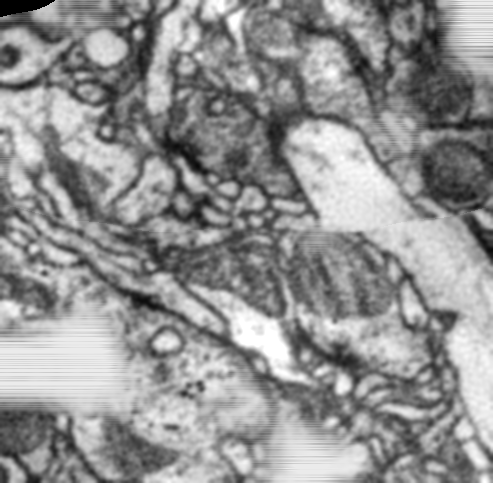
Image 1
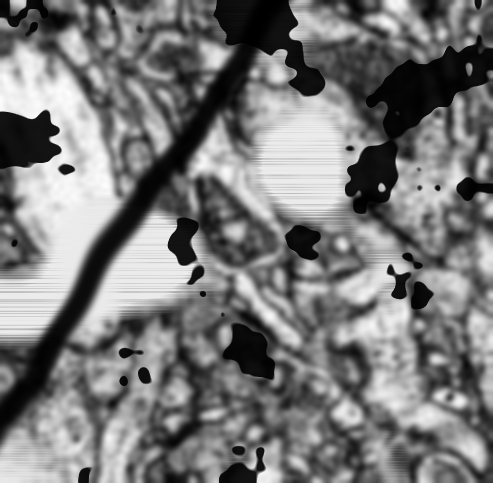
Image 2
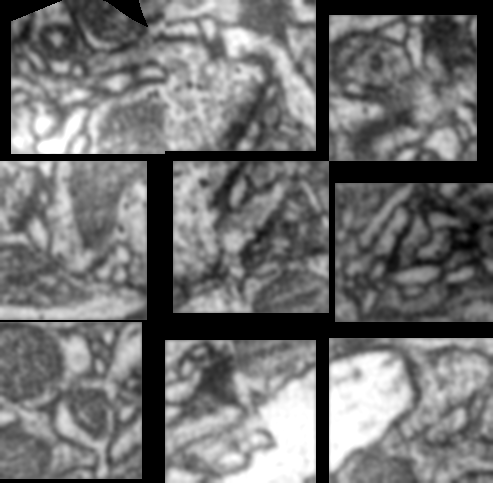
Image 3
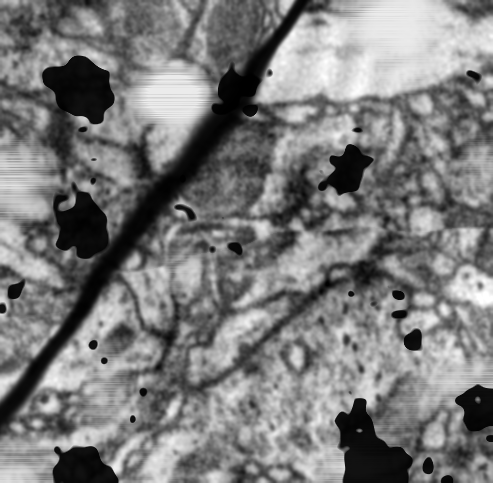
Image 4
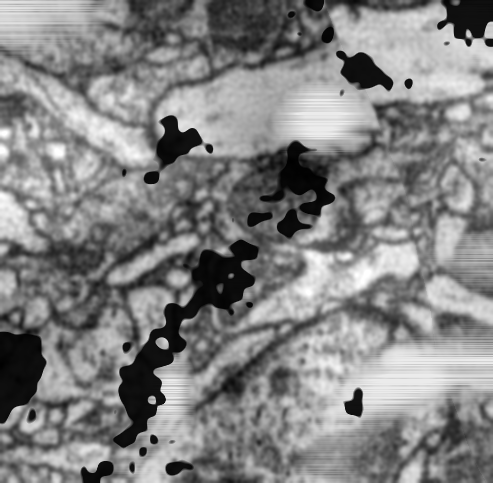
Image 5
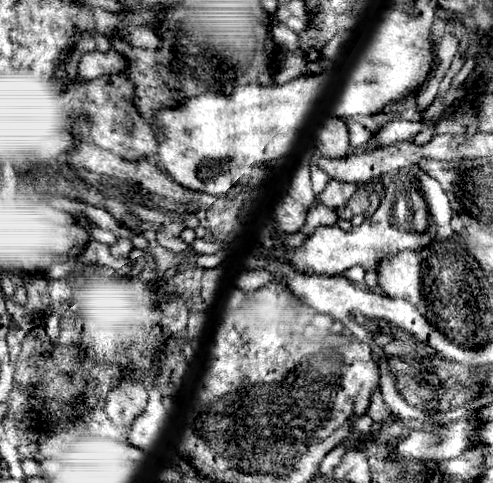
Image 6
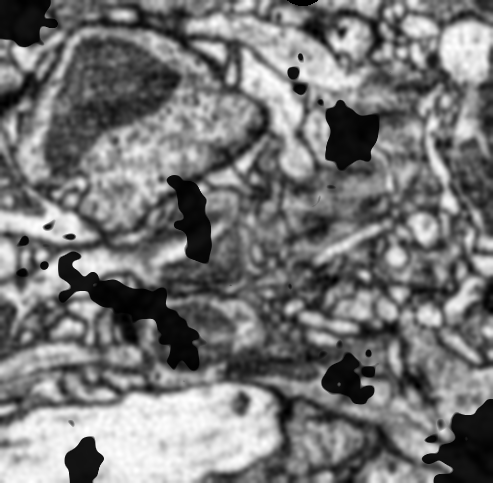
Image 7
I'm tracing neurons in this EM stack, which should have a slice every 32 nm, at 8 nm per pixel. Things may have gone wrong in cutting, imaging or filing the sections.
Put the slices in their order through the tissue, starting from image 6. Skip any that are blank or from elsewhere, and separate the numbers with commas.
6, 7, 3, 2, 5, 4, 1

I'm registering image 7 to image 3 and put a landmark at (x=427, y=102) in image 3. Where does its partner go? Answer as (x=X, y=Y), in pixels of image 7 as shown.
(x=423, y=182)

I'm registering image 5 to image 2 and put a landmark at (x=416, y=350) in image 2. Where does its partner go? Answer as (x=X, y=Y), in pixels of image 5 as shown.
(x=86, y=393)

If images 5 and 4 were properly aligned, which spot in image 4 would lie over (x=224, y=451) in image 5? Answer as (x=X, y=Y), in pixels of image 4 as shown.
(x=245, y=428)

